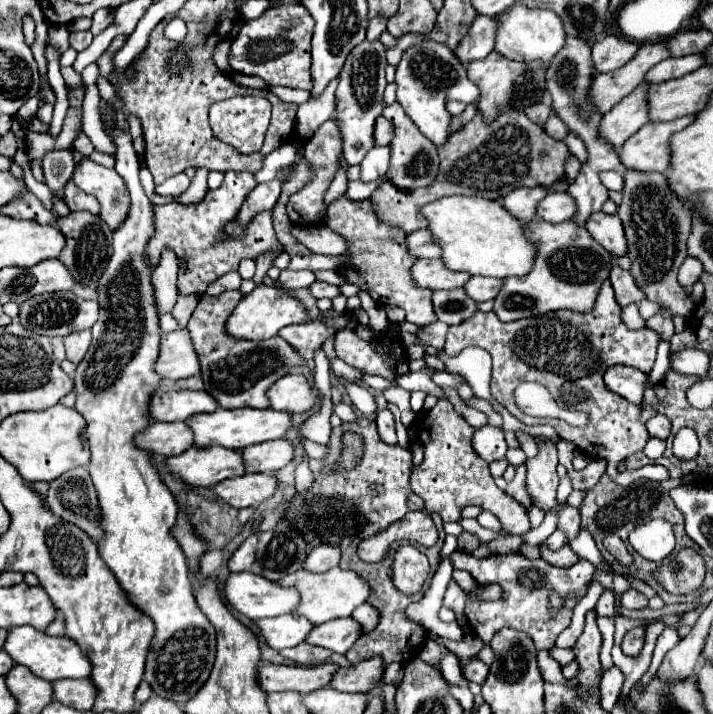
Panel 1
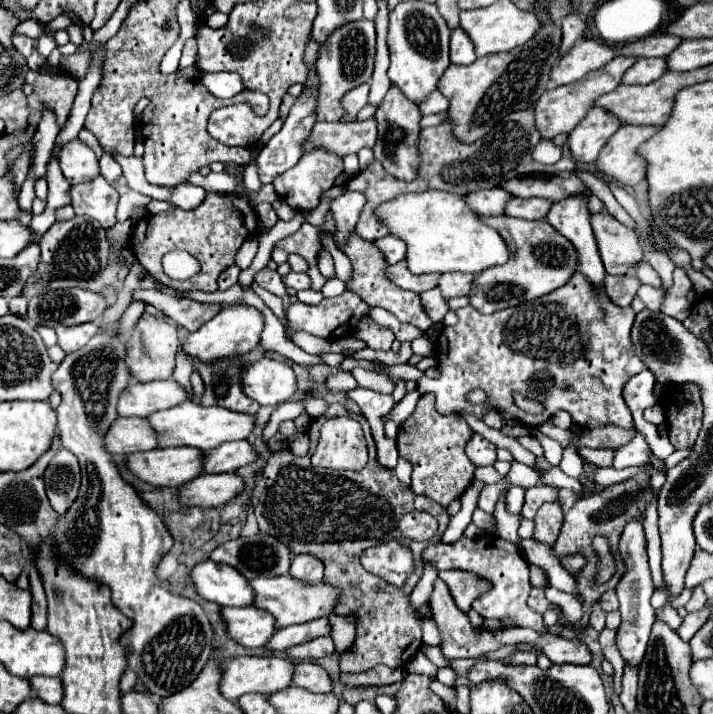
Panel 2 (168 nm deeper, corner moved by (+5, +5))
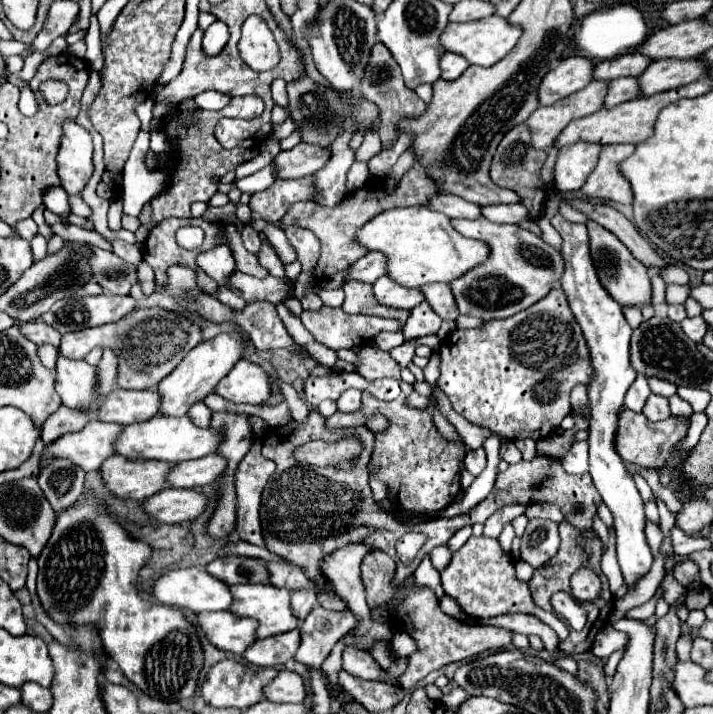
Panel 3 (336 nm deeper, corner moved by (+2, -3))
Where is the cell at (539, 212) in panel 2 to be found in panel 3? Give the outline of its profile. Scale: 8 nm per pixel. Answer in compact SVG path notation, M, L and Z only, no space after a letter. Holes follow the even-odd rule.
M498 204L498 206L482 206L482 216L490 222L498 224L518 224L526 220L526 208L522 204Z

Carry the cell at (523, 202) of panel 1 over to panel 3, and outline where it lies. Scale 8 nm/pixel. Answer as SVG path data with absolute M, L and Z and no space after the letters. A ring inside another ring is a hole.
M436 194L430 198L428 202L428 208L436 210L436 212L442 212L446 214L448 218L478 218L480 216L480 206L464 200L464 198L458 198L454 194Z

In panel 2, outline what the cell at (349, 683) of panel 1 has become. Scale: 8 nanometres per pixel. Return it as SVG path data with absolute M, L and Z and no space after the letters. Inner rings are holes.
M301 662L297 664L293 686L301 686L311 692L331 692L333 680L323 666L313 664L313 662Z

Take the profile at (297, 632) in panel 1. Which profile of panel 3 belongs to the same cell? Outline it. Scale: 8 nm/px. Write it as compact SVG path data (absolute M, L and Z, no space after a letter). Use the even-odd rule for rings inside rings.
M228 610L222 612L198 612L198 628L206 640L218 650L242 654L250 642L254 642L254 620L238 618Z

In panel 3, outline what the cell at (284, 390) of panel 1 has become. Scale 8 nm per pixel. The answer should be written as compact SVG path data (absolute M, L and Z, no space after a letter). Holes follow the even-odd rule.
M238 360L238 364L218 382L214 392L236 404L264 404L270 396L268 374L248 360Z

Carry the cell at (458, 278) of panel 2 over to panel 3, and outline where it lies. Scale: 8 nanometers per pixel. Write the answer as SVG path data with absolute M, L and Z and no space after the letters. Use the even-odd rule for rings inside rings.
M426 284L420 288L424 294L424 300L430 304L430 308L444 320L456 320L458 308L454 304L454 296L450 296L448 284Z

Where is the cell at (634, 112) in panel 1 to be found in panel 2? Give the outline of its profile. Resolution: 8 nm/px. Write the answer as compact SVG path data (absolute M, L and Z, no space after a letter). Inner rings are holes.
M593 108L579 126L569 132L569 148L575 160L579 162L595 162L601 148L609 142L609 138L621 128L621 122L615 114L605 108Z

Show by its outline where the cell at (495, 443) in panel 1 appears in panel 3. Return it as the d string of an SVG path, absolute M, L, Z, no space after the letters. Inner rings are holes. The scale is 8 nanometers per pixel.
M484 448L468 450L466 456L464 456L464 466L472 476L478 476L486 468L486 452L484 452Z

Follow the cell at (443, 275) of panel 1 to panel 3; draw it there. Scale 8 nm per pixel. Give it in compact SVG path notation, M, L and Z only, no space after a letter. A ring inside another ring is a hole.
M380 276L374 284L374 298L388 308L402 308L402 310L412 310L418 302L422 302L422 292L418 290L408 290L398 284L394 284L388 276Z

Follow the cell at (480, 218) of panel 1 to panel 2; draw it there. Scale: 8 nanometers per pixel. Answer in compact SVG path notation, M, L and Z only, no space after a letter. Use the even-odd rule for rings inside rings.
M427 190L419 194L403 194L395 200L381 204L377 210L377 216L383 220L383 224L389 226L391 234L403 238L407 242L407 264L413 274L427 274L441 272L483 272L492 266L505 264L509 260L509 250L499 232L491 226L487 226L475 210L469 208L463 196L445 192L445 190Z

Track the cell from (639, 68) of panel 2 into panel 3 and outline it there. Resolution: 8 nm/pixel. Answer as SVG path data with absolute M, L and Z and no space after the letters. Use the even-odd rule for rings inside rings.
M628 76L628 78L618 78L608 84L608 94L604 100L604 108L614 108L622 102L628 102L630 98L638 96L638 80Z

